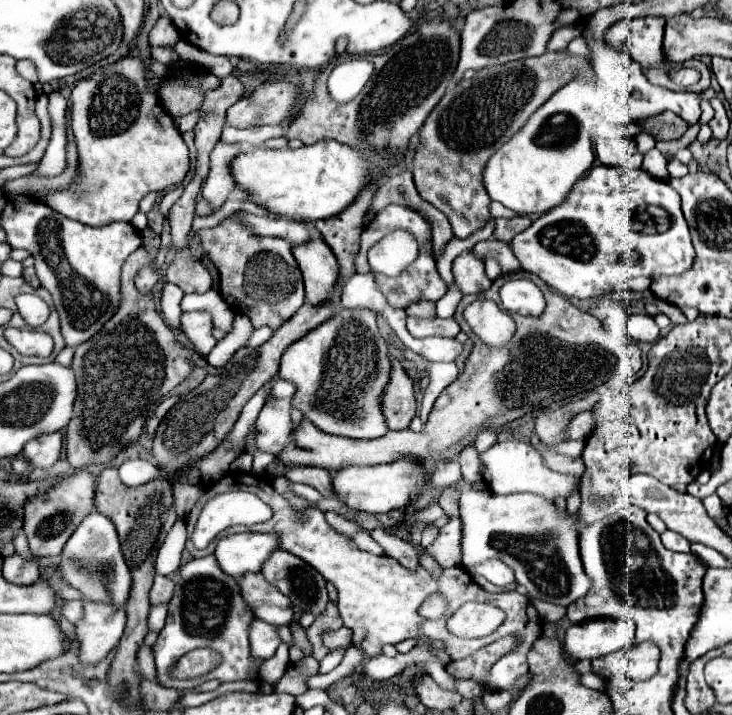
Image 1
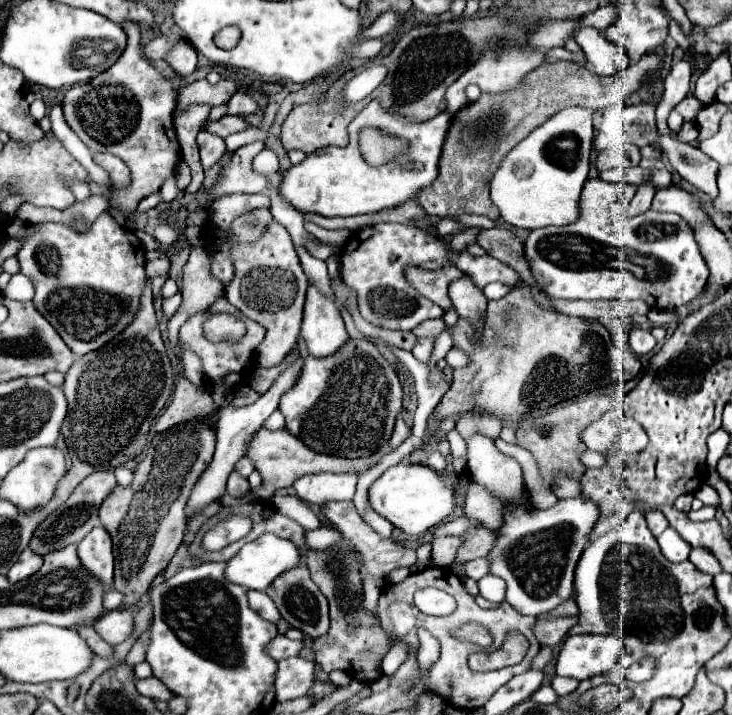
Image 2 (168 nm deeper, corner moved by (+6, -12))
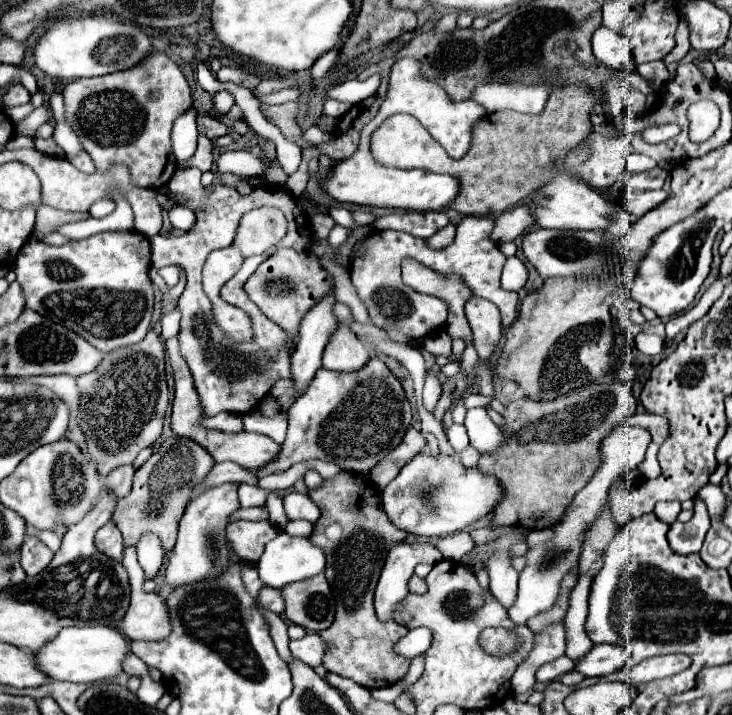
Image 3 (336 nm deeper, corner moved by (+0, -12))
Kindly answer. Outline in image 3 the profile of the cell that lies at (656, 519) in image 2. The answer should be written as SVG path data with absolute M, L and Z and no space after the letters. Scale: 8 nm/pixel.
M658 502L654 506L654 514L662 518L666 524L676 522L676 516L680 514L680 504L678 502Z

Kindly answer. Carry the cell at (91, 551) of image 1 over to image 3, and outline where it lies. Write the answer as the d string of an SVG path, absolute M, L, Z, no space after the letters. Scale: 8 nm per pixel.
M112 522L104 524L98 532L96 532L96 548L100 552L104 552L106 556L114 558L114 560L120 560L122 558L122 534L118 530L118 526L114 526Z

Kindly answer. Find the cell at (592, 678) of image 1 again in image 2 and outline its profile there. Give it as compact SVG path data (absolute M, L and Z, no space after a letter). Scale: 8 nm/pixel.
M556 676L552 680L552 688L556 690L558 696L566 696L566 694L572 694L578 688L578 682L574 682L572 678L560 678L560 676Z

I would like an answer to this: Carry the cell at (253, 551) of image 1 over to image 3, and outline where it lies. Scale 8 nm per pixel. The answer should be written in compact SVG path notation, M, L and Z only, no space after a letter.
M280 532L274 540L266 544L266 550L258 562L258 574L260 580L272 588L284 588L286 584L308 580L312 576L322 574L326 568L326 554L322 554L322 548L314 546L310 538L294 538L286 532Z

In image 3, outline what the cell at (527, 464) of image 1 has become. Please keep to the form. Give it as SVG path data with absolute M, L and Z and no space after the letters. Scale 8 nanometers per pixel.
M470 408L466 412L466 422L464 422L470 444L480 452L480 454L496 454L502 446L502 432L500 428L492 422L488 416L486 408Z

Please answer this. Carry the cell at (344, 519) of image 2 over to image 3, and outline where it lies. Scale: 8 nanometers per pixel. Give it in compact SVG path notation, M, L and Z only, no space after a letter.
M400 542L392 546L386 564L382 568L376 594L374 594L374 606L378 620L388 622L394 616L394 608L398 602L402 602L408 596L408 580L414 574L416 564L436 564L442 560L442 554L430 546L430 544L408 544Z

